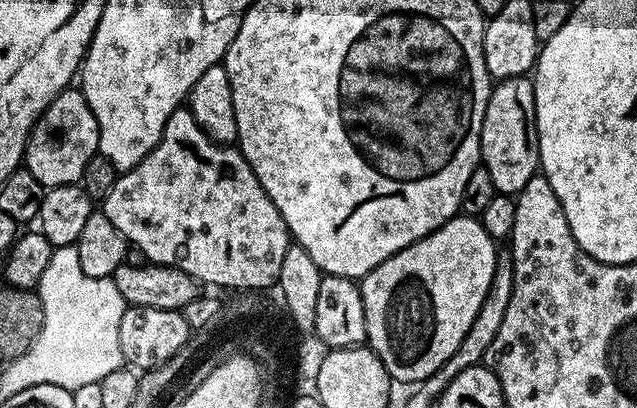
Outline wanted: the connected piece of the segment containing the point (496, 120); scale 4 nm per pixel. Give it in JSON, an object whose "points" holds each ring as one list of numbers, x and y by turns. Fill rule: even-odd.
{"points":[[527,76,500,80,492,87,485,106,485,118,481,122,479,155,482,167,489,170,490,176,493,177,493,186,499,194,518,194,525,186,525,182,529,182,529,178,533,178,540,171,535,86]]}

